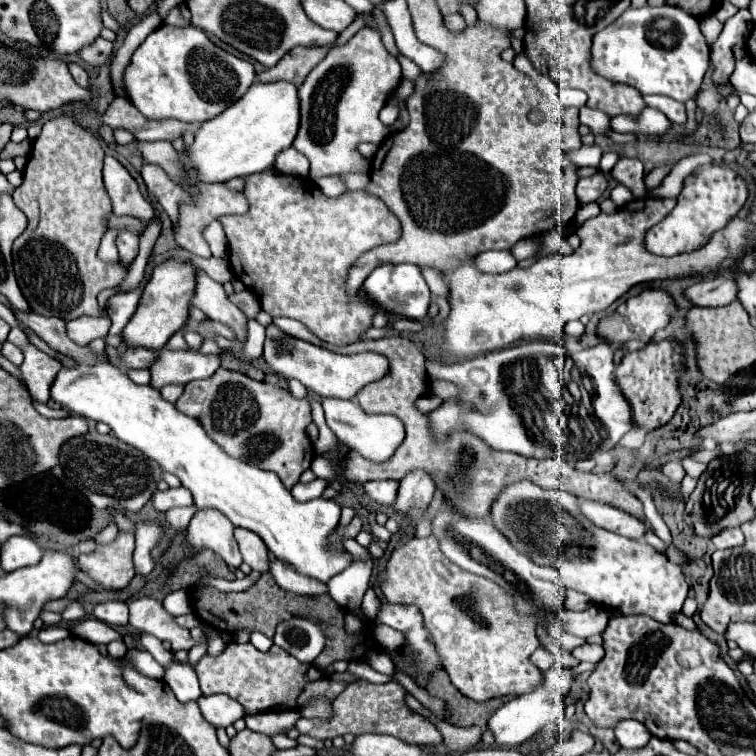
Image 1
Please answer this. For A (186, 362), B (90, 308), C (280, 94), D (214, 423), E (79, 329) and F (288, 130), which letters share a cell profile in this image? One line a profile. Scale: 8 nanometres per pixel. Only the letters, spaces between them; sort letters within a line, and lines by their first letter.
A
B
C F
D
E

